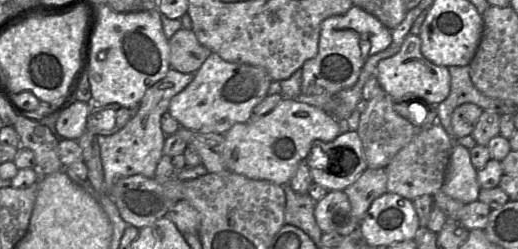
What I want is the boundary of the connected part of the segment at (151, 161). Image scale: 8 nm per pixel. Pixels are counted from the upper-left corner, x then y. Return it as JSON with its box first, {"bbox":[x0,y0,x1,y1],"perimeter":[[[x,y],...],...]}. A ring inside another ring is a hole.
{"bbox":[97,68,195,197],"perimeter":[[[170,68],[166,76],[151,86],[143,96],[138,105],[137,112],[126,123],[124,127],[109,136],[97,136],[97,142],[100,147],[100,157],[104,171],[104,181],[106,184],[106,194],[111,197],[111,190],[117,180],[129,177],[135,174],[141,174],[145,177],[154,177],[156,167],[163,154],[163,145],[166,135],[161,128],[161,117],[168,111],[171,99],[180,93],[193,79],[195,73],[182,73]]]}

